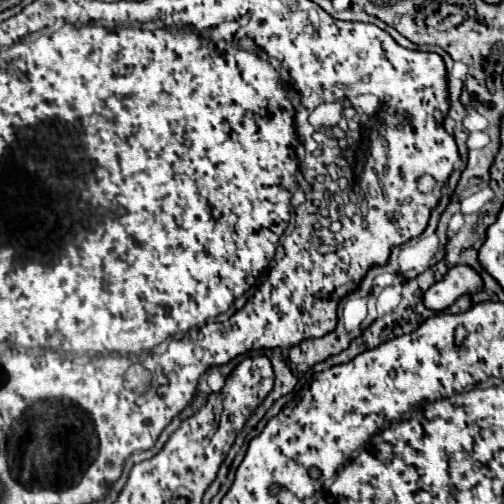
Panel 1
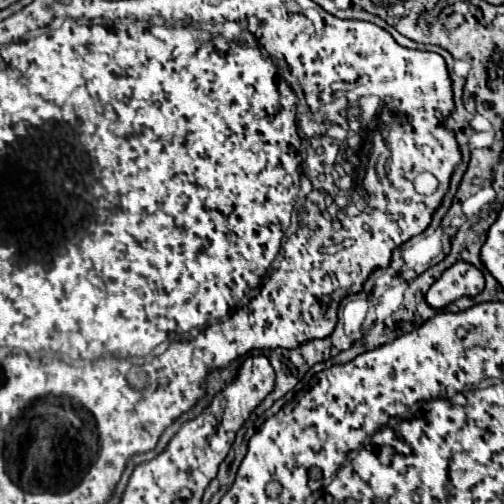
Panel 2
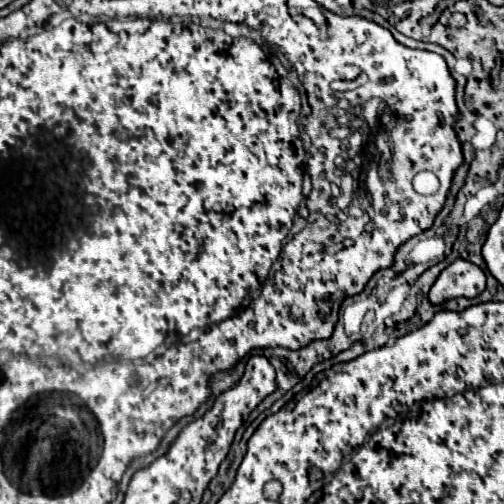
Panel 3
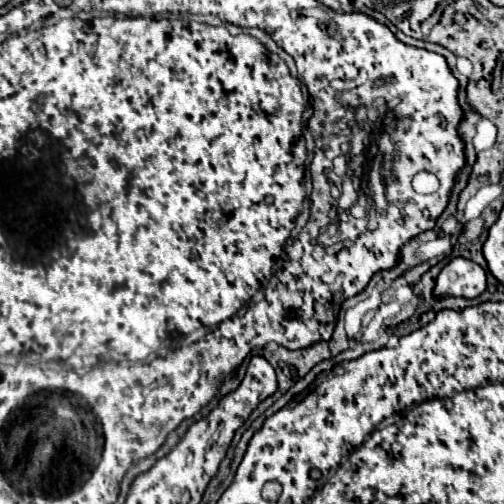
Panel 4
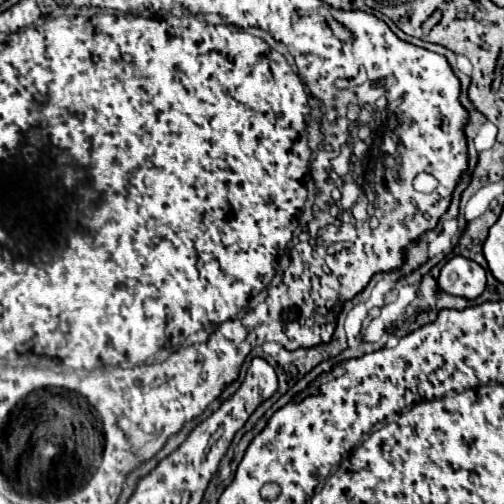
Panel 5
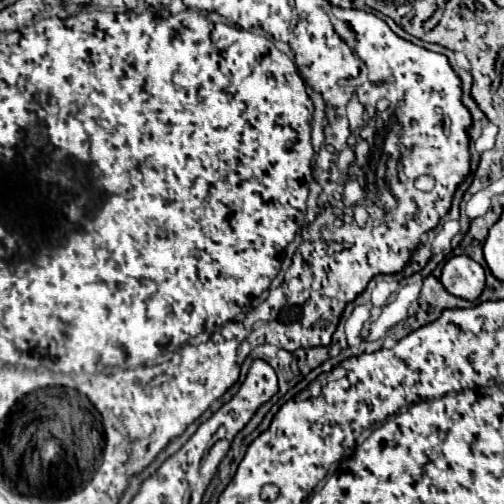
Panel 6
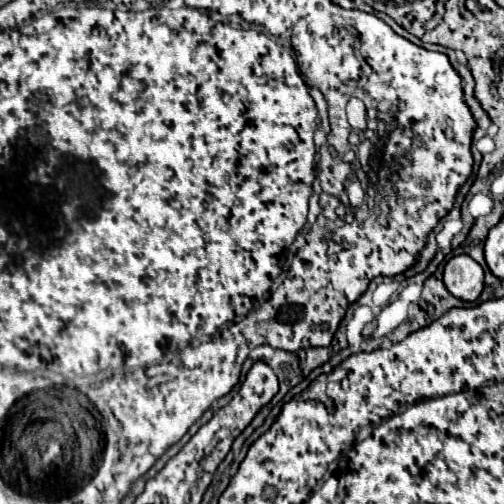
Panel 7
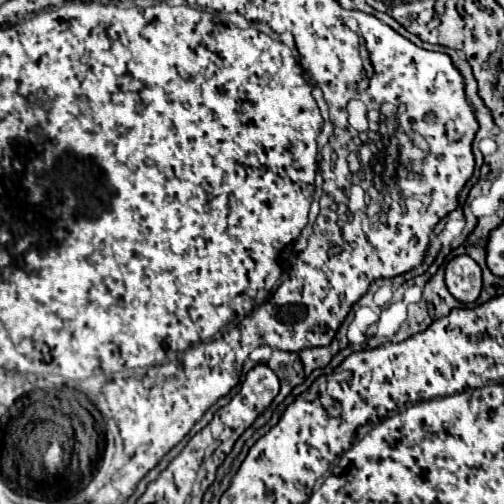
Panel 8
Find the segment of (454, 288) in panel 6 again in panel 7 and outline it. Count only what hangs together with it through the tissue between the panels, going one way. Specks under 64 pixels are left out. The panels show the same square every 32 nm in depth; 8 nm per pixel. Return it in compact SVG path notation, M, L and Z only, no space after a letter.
M454 256L444 266L444 286L460 300L474 302L484 288L484 270L470 256Z

